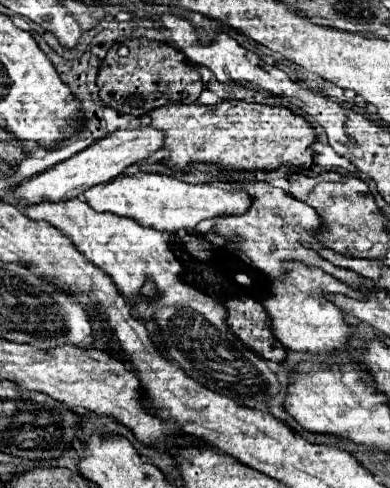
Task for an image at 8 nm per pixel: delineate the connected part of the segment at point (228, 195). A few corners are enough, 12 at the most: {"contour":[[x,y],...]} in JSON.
{"contour":[[129,172],[85,190],[97,212],[161,232],[243,214],[241,190]]}

